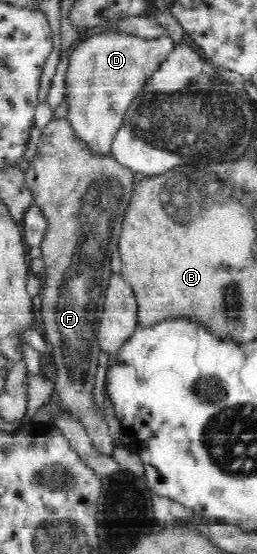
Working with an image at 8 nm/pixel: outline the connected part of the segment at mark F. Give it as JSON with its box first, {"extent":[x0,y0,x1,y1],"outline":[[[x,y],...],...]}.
{"extent":[24,119,140,456],"outline":[[[53,119],[41,128],[36,156],[24,169],[24,177],[34,198],[46,217],[48,227],[39,247],[45,263],[44,295],[42,295],[41,315],[44,323],[45,338],[55,363],[55,392],[62,407],[69,415],[78,420],[87,431],[92,445],[100,453],[111,456],[114,442],[110,436],[110,427],[100,408],[94,402],[94,384],[98,354],[101,352],[97,331],[100,312],[104,306],[104,295],[111,277],[112,257],[118,253],[118,243],[124,221],[124,213],[132,199],[132,193],[140,180],[132,170],[125,170],[116,162],[112,153],[93,155],[88,146],[74,135],[69,121]]]}

